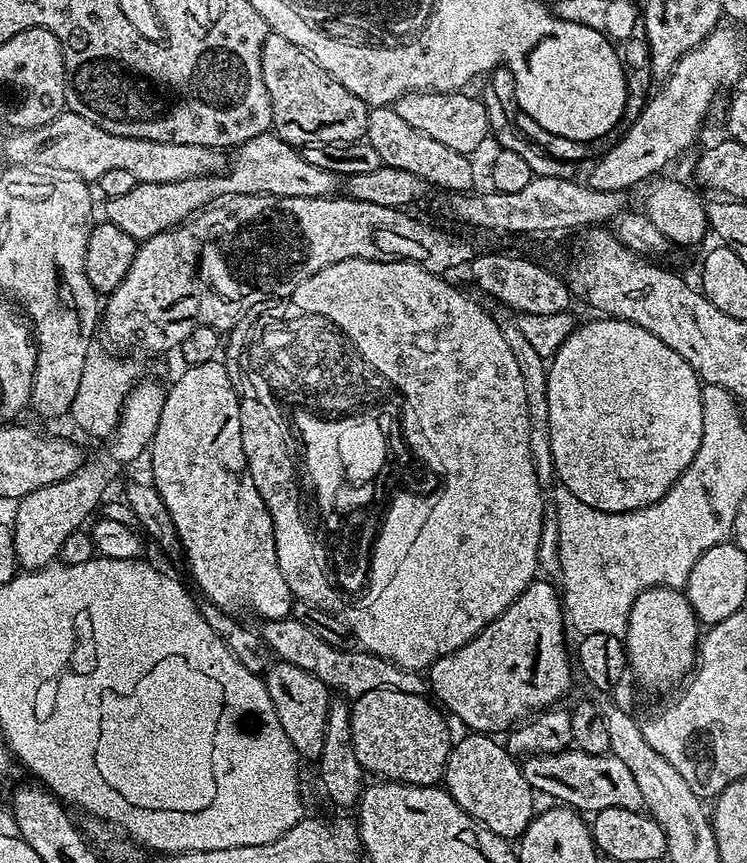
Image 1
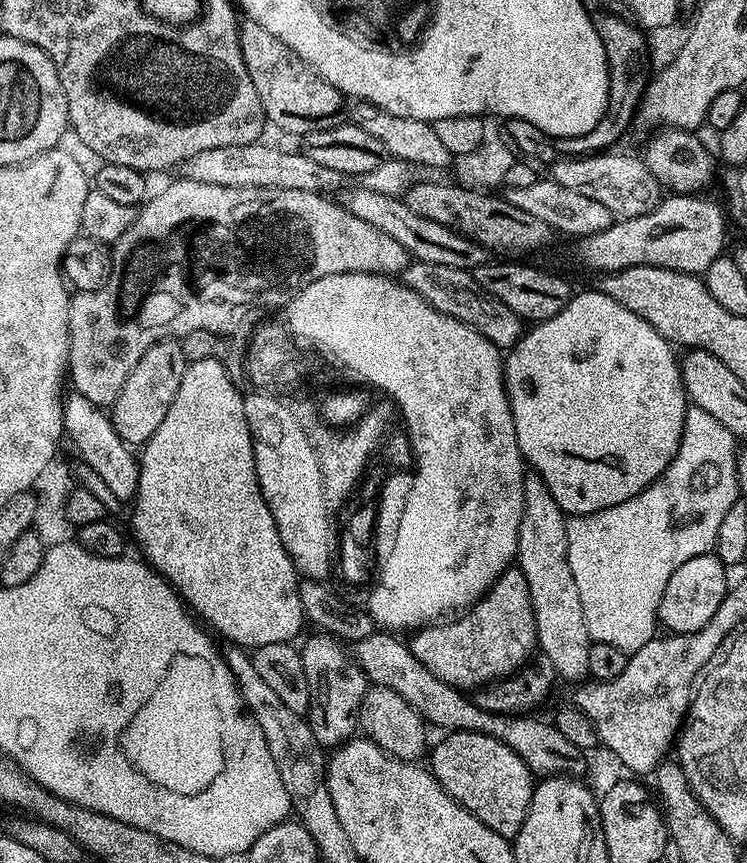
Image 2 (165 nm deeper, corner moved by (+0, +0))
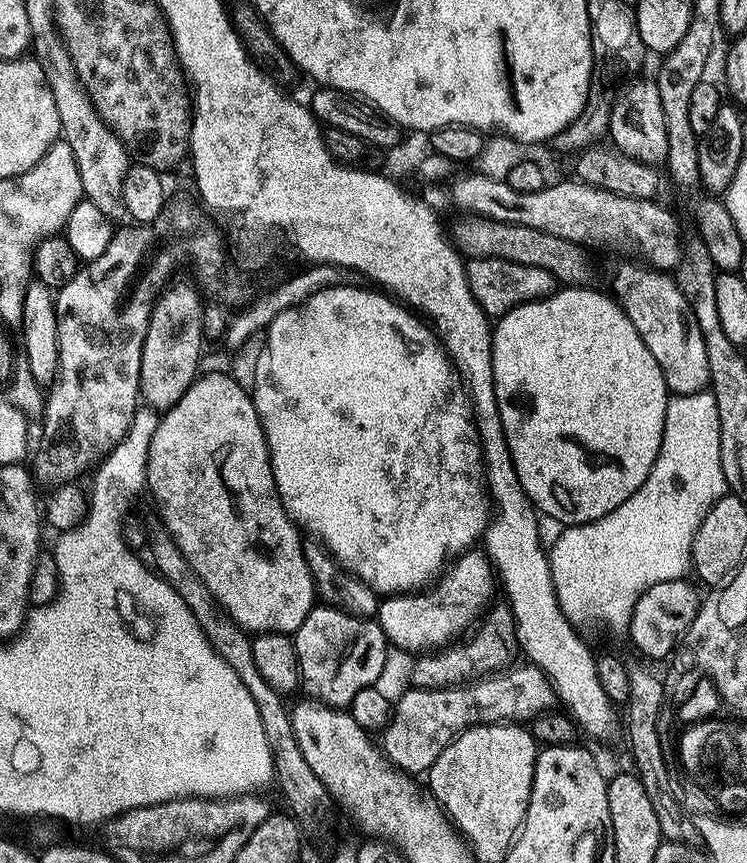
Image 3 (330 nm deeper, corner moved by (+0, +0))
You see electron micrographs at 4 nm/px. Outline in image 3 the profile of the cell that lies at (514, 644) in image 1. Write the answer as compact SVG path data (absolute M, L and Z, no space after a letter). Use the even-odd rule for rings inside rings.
M469 550L455 557L451 567L427 590L419 594L392 594L381 599L378 623L393 649L416 652L412 654L444 650L459 641L463 637L460 635L476 619L479 621L485 615L486 609L493 603L495 592L498 592L498 573L492 559L483 550Z

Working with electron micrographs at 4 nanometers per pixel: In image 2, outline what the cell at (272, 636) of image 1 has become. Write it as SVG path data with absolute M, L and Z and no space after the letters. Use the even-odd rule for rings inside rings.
M388 630L371 632L366 638L355 641L350 651L355 662L366 674L369 685L394 690L398 698L406 698L418 715L423 716L429 725L444 728L449 732L481 732L490 738L498 738L537 777L575 776L583 777L586 772L586 760L581 749L574 747L566 737L558 734L555 723L539 720L536 714L521 714L518 716L503 716L497 712L487 712L478 707L461 689L451 688L442 678L434 678L418 658L414 658L411 647L399 640L399 635Z

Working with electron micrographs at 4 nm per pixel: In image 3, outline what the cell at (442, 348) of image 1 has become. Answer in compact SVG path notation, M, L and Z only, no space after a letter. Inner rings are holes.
M342 286L322 290L306 302L278 314L266 329L262 358L258 358L256 385L251 388L250 395L266 438L276 489L293 524L319 540L341 568L357 576L377 594L412 594L431 585L445 571L450 558L469 551L475 545L472 543L475 540L477 543L488 531L490 492L486 487L484 454L476 441L477 425L470 415L469 401L456 396L462 376L452 356L442 346L441 337L431 327L428 329L419 315L413 314L403 303L395 304L391 295L385 295L367 292L364 286Z

